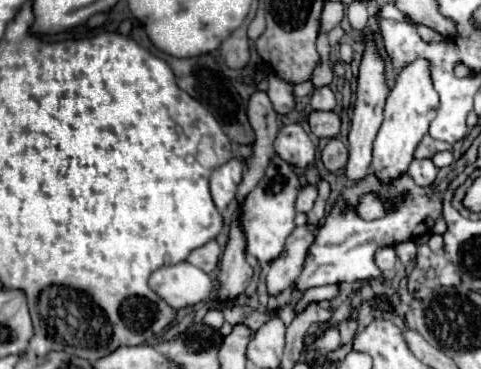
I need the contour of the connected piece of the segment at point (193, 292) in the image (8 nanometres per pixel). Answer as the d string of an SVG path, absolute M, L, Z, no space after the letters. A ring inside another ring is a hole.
M188 262L158 268L148 284L174 310L206 300L214 288L210 276Z

